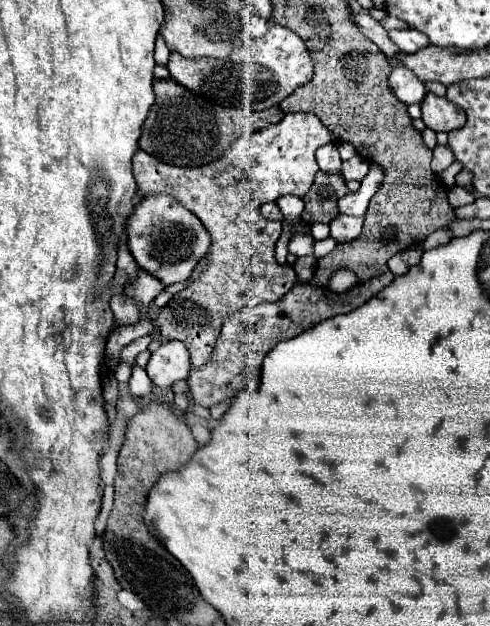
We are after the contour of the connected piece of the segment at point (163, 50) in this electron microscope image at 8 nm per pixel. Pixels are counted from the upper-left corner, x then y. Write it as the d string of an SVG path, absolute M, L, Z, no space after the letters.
M158 35L158 39L156 39L156 55L154 55L154 59L156 59L156 63L166 65L166 63L168 63L168 57L170 57L170 51L168 51L168 47L164 45L162 37Z

